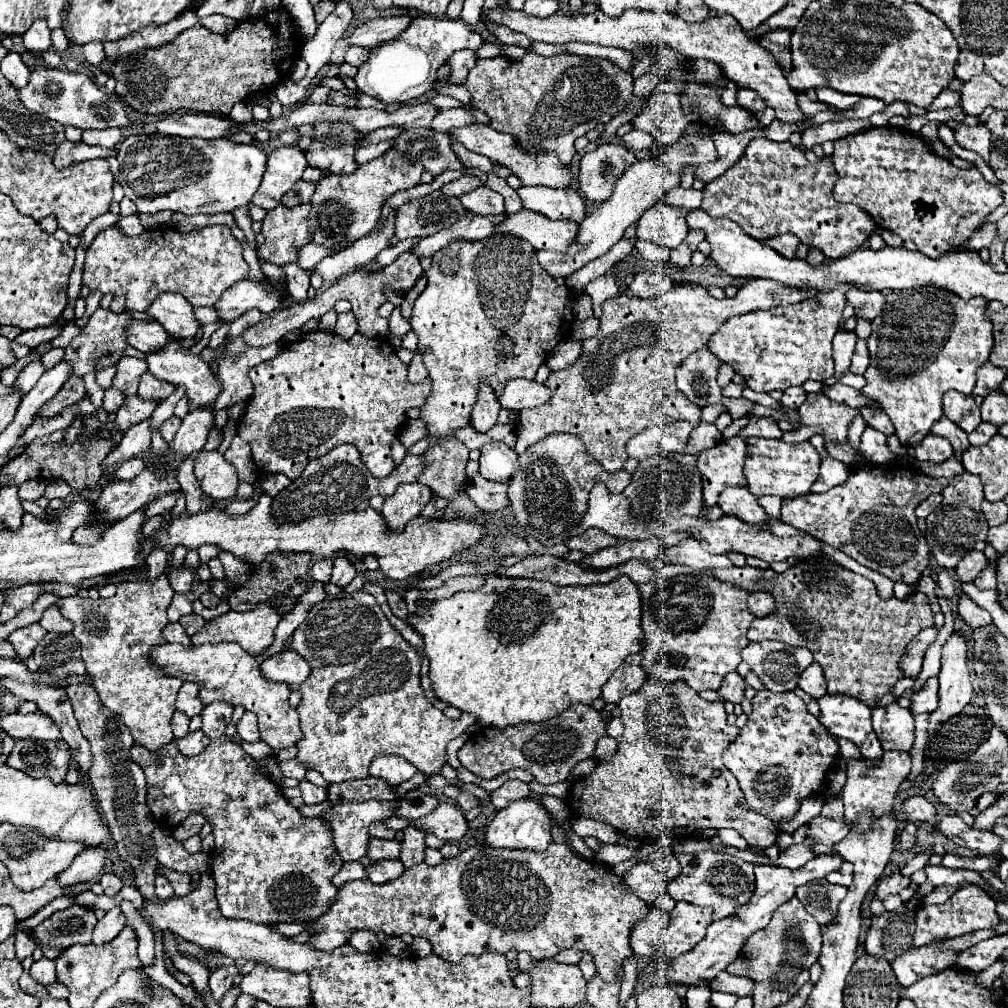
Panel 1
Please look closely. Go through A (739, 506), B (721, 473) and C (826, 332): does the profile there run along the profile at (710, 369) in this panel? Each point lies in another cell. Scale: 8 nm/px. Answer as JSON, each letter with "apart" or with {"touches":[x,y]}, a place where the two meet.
{"A":"apart","B":"apart","C":{"touches":[713,353]}}

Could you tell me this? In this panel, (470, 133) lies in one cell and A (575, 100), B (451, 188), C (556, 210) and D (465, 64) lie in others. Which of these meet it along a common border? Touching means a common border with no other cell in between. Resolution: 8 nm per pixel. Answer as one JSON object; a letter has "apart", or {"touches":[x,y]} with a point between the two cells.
{"A":{"touches":[538,152]},"B":"apart","C":{"touches":[545,186]},"D":"apart"}

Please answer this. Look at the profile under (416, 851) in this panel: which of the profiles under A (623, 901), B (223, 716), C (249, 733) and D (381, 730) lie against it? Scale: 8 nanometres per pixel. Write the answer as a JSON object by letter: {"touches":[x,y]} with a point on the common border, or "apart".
{"A":{"touches":[414,864]},"B":"apart","C":"apart","D":"apart"}

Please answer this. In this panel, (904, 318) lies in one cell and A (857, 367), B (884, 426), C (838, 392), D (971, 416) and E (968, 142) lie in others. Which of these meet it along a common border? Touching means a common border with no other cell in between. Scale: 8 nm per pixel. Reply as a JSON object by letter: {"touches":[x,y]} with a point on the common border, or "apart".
{"A":{"touches":[869,356]},"B":{"touches":[890,419]},"C":{"touches":[871,399]},"D":{"touches":[946,393]},"E":"apart"}

